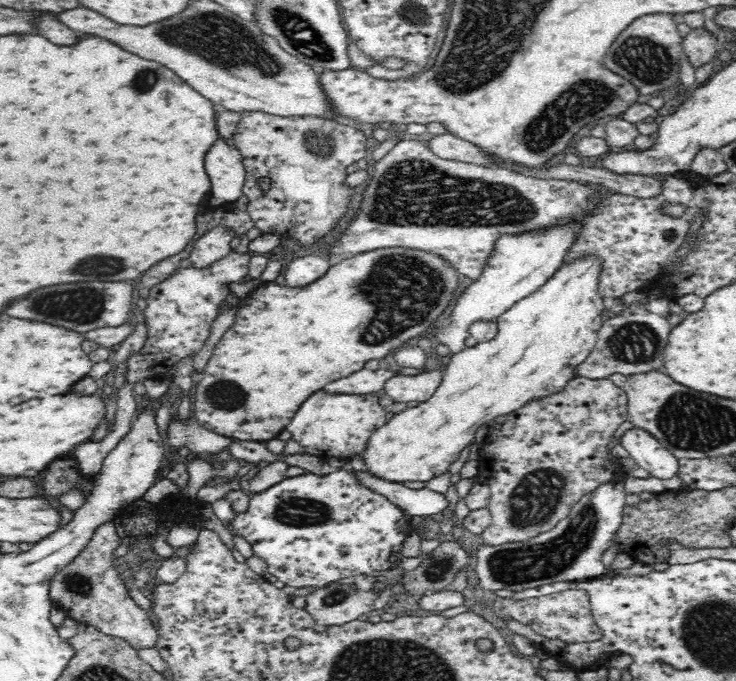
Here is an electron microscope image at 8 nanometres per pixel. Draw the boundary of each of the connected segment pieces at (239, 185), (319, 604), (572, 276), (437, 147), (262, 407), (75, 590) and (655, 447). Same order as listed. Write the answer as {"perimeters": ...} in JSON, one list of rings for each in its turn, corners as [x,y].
{"perimeters":[[[[218,138],[206,154],[206,172],[212,180],[210,206],[221,208],[223,204],[235,203],[243,196],[246,182],[243,157],[232,138]]],[[[334,583],[316,589],[306,596],[306,612],[315,622],[314,632],[328,627],[342,627],[370,612],[362,606],[370,604],[370,595],[354,589],[353,585]]],[[[586,257],[574,264],[563,264],[558,274],[552,277],[533,295],[519,300],[506,312],[496,316],[498,332],[489,341],[452,354],[450,362],[442,370],[442,380],[434,394],[414,408],[396,414],[378,428],[368,439],[363,450],[366,466],[371,474],[395,482],[426,482],[448,471],[458,460],[460,452],[474,443],[474,434],[480,426],[488,424],[497,416],[510,415],[526,406],[530,401],[538,401],[549,394],[565,389],[574,377],[578,376],[577,366],[589,356],[595,355],[597,336],[606,316],[604,298],[598,294],[600,260]]],[[[438,134],[426,142],[429,150],[442,160],[482,165],[483,167],[496,166],[493,158],[487,156],[474,144],[461,140],[452,134]]],[[[390,247],[376,248],[376,250],[361,252],[361,254],[348,257],[347,260],[332,265],[324,276],[307,284],[304,288],[279,285],[275,281],[260,284],[247,297],[239,300],[239,305],[236,306],[235,323],[219,339],[203,369],[203,378],[197,384],[196,394],[194,394],[193,418],[202,427],[230,438],[268,441],[278,437],[281,431],[290,424],[291,418],[301,404],[310,398],[314,392],[322,390],[328,382],[364,369],[364,364],[368,360],[384,358],[390,352],[392,353],[398,347],[406,344],[410,338],[416,338],[418,334],[427,332],[428,328],[438,320],[438,316],[454,302],[456,290],[460,288],[458,274],[460,273],[456,271],[456,268],[452,267],[446,258],[442,258],[439,254],[427,250],[416,250],[415,248]]],[[[114,522],[103,524],[96,529],[93,539],[87,547],[67,567],[54,575],[50,583],[50,598],[65,615],[79,622],[94,625],[102,633],[120,638],[134,650],[157,648],[159,638],[149,611],[138,607],[126,585],[123,577],[115,569],[113,559],[120,537],[116,535]]],[[[634,427],[626,431],[620,439],[629,456],[650,475],[660,480],[679,476],[679,459],[652,434]]]]}

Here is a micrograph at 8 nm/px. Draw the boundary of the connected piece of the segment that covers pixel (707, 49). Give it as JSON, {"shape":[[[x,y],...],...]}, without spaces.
{"shape":[[[704,27],[692,29],[683,38],[683,52],[694,70],[702,64],[710,64],[716,56],[716,37]]]}

